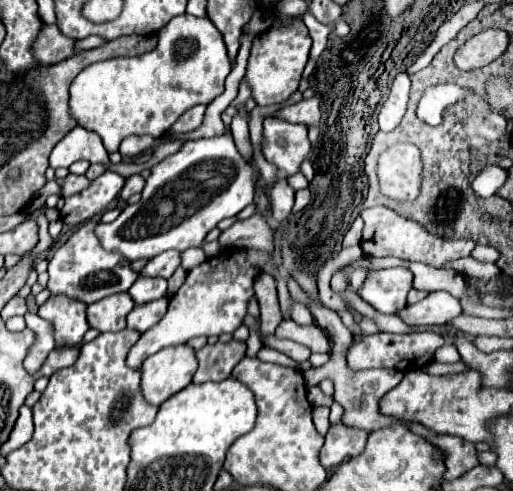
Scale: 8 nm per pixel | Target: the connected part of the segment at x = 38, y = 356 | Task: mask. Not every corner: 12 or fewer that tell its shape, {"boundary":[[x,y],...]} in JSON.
{"boundary":[[26,313],[26,327],[36,333],[35,342],[23,363],[26,371],[39,370],[54,337],[50,323]]}

